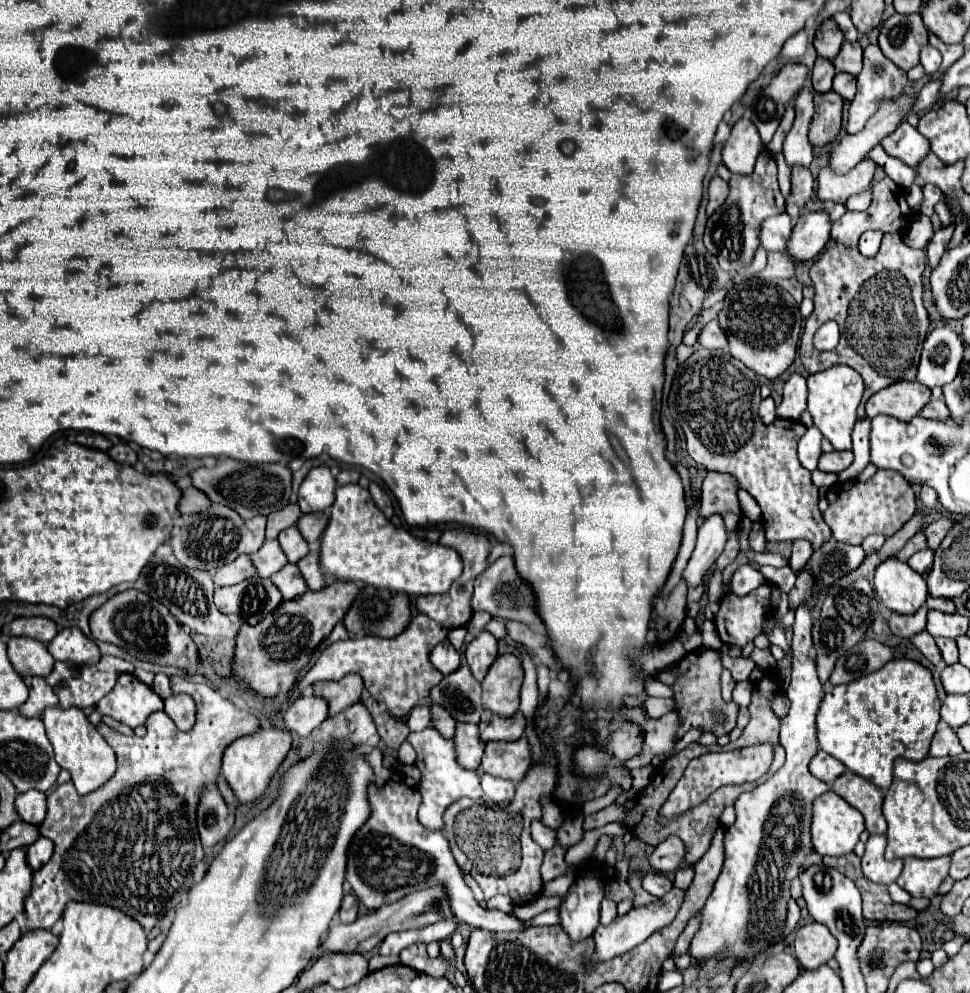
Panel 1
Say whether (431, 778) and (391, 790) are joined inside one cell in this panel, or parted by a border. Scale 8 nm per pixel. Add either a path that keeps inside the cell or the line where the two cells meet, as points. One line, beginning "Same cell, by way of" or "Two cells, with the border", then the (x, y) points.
Two cells, with the border (417, 787), (419, 789), (419, 794), (421, 795), (421, 805), (418, 811), (419, 822), (427, 830), (444, 833)

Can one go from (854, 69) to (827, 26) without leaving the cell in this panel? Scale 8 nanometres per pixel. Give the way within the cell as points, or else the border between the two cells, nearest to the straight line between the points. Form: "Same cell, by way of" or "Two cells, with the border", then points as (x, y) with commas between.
Two cells, with the border (832, 60), (840, 52), (842, 43), (845, 40)

